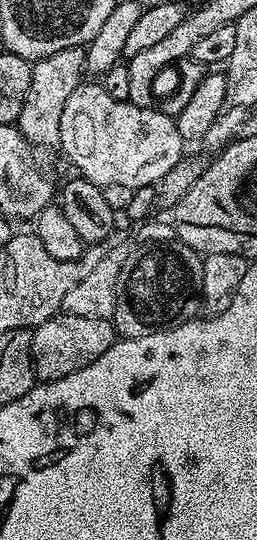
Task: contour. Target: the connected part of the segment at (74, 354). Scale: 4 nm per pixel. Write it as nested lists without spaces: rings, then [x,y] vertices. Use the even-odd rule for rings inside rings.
[[[62,311],[45,323],[41,323],[31,335],[31,354],[35,376],[39,381],[56,381],[81,371],[81,367],[91,365],[93,359],[105,355],[117,340],[114,324],[105,319],[88,319],[85,315],[73,315]]]

